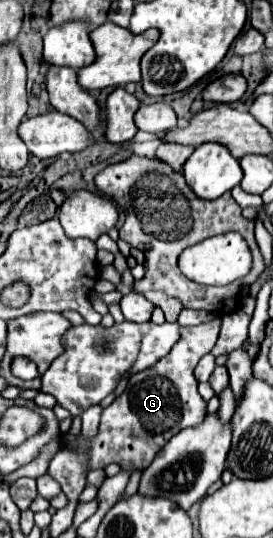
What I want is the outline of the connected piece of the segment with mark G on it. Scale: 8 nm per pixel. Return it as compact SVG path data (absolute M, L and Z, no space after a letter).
M212 319L196 327L180 327L180 339L172 351L156 365L128 379L126 391L102 411L98 435L90 443L90 469L104 469L110 463L118 463L124 471L146 469L172 435L202 423L206 401L198 393L194 367L202 355L212 351L220 323L220 319Z

